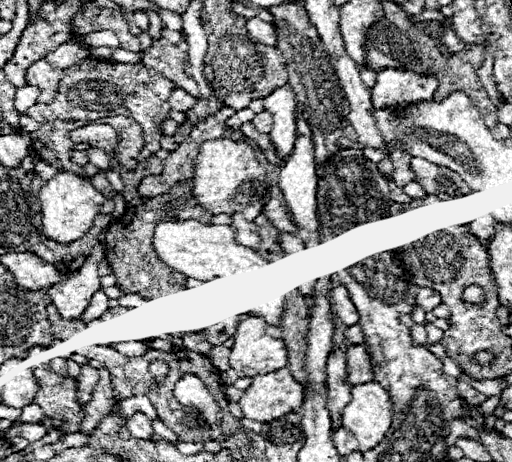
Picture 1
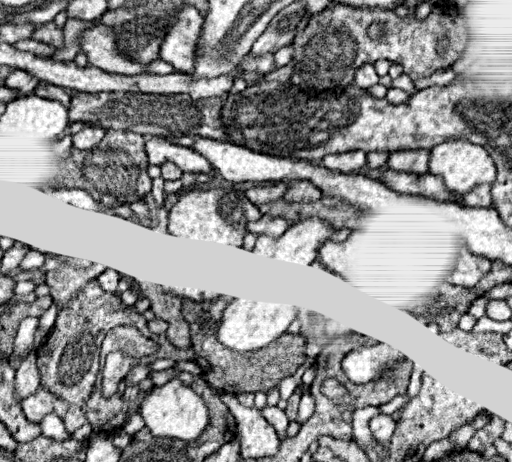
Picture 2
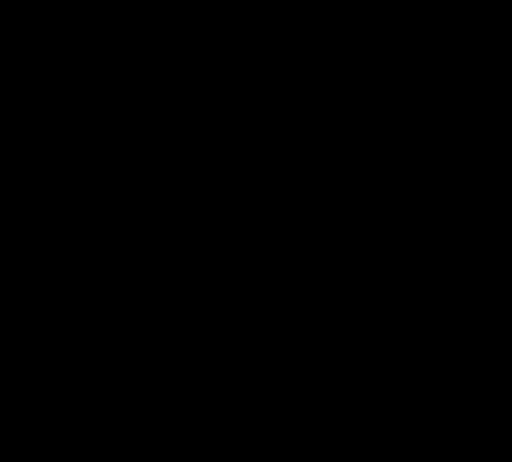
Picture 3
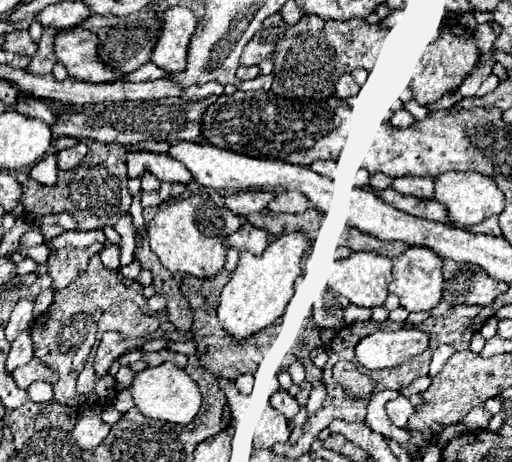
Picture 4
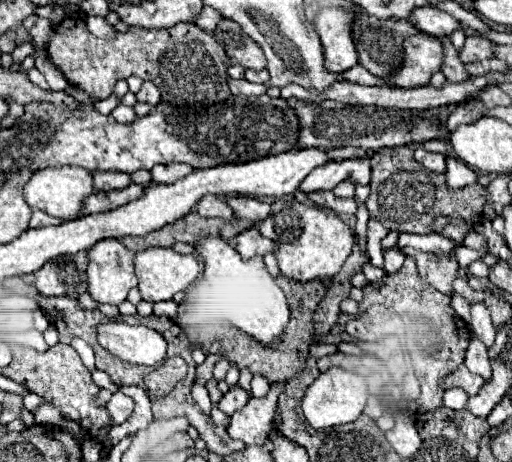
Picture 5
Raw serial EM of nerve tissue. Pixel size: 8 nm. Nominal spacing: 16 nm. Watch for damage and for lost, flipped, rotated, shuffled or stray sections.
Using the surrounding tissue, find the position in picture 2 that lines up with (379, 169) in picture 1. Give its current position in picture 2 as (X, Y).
(253, 85)

